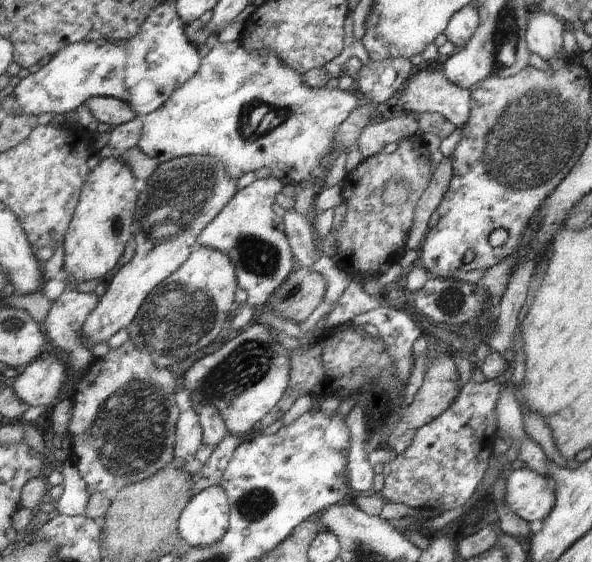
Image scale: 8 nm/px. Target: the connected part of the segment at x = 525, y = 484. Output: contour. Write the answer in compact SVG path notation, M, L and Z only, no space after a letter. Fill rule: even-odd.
M523 468L507 472L506 503L527 522L544 521L556 507L557 483L553 477Z

